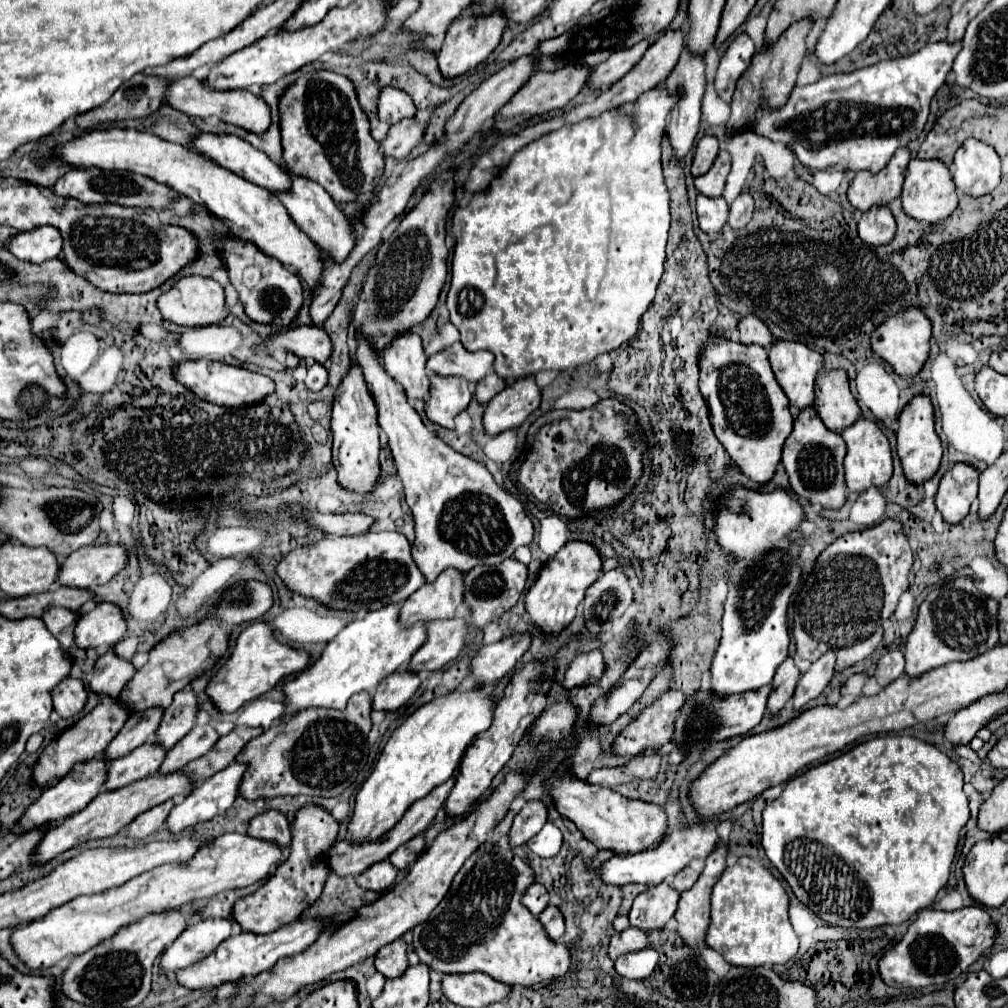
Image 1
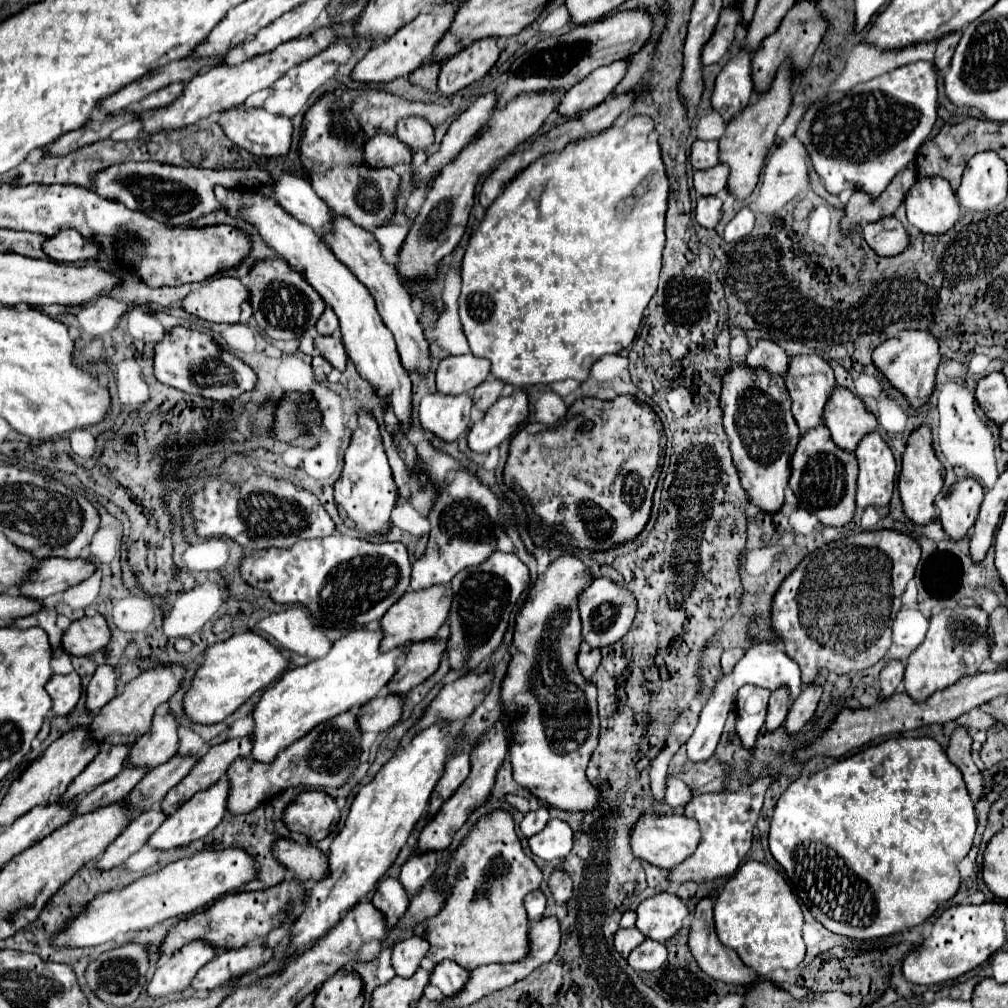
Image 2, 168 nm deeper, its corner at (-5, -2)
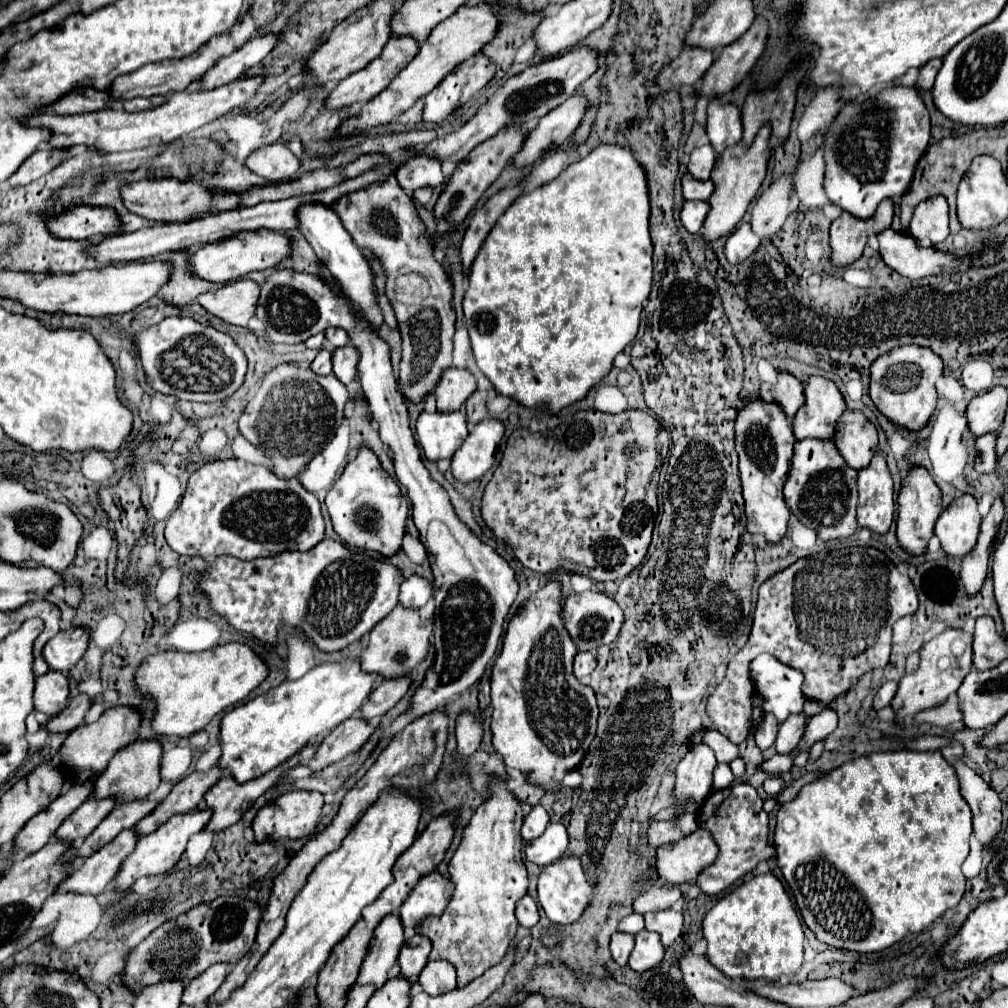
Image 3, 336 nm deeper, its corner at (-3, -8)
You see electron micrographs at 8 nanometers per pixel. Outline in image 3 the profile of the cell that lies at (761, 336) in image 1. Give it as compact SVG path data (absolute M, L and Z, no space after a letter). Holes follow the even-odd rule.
M779 372L777 384L763 384L761 386L761 400L765 402L775 402L781 406L787 418L793 418L797 410L805 404L805 394L803 394L803 384L787 374Z

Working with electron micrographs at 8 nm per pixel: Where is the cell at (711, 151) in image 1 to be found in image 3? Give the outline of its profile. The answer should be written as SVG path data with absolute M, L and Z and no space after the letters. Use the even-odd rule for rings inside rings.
M701 146L701 148L695 148L691 152L691 160L689 160L687 170L697 180L709 180L713 164L715 164L715 152L713 152L713 148L711 146Z

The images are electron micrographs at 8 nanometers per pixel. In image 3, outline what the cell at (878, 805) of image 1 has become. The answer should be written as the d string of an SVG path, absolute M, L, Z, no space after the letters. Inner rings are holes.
M895 750L895 752L877 752L869 756L855 758L851 762L841 764L825 778L805 784L799 796L793 802L781 806L777 814L775 828L775 846L777 846L777 864L795 896L795 902L801 910L805 924L813 930L817 940L855 952L881 952L895 942L899 942L907 932L921 932L933 920L937 920L945 910L955 908L965 892L965 876L961 872L961 864L969 854L969 836L971 836L971 812L969 804L959 794L959 782L955 768L941 756L941 752L911 752L911 750Z

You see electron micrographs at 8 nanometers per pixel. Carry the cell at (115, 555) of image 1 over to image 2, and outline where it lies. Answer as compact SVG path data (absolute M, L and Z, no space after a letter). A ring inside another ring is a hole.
M47 558L37 566L37 576L23 584L21 594L43 600L87 580L93 572L95 564L85 558Z

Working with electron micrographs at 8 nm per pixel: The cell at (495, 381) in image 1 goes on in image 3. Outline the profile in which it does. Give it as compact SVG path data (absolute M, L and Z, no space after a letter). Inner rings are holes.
M475 390L475 392L467 398L465 408L467 408L467 422L469 422L469 424L477 424L477 422L481 422L481 420L487 416L485 402L487 402L489 396L493 396L493 392Z

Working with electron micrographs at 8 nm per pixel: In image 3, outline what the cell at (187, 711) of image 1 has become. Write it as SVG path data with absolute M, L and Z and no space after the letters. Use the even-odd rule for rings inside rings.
M143 740L129 744L123 752L117 752L109 762L107 770L93 780L93 798L95 800L113 798L117 804L147 798L147 794L153 792L161 782L159 760L161 760L161 744L157 740Z

